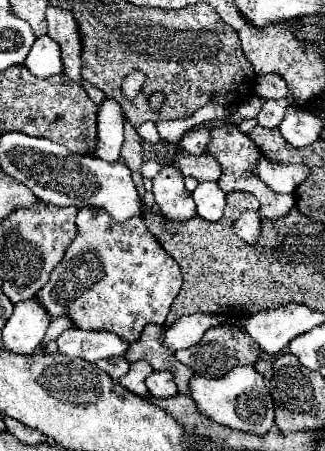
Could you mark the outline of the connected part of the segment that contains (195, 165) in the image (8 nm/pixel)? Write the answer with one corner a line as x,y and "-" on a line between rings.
180,154
178,156
178,166
180,166
184,176
194,176
198,182
206,182
206,180
216,182
220,178
220,166
208,154
200,154
200,156

